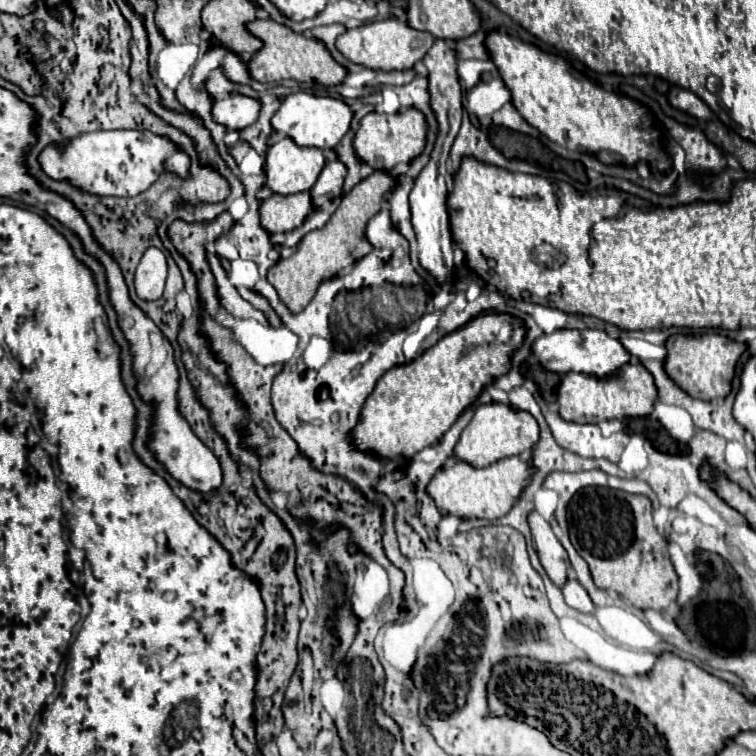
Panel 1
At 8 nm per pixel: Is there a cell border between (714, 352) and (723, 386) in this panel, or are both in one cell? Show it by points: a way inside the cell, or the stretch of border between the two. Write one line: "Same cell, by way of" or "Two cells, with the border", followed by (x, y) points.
Same cell, by way of (716, 371)

